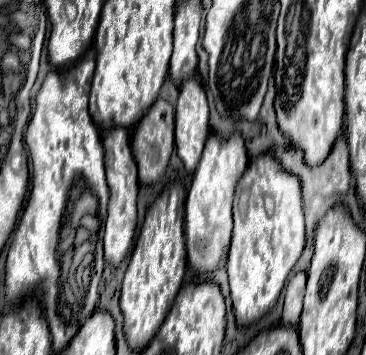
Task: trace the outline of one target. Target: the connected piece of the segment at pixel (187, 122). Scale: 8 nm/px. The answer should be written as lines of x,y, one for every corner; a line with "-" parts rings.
199,76
181,84
175,112
175,146
189,174
195,172
209,136
209,104

